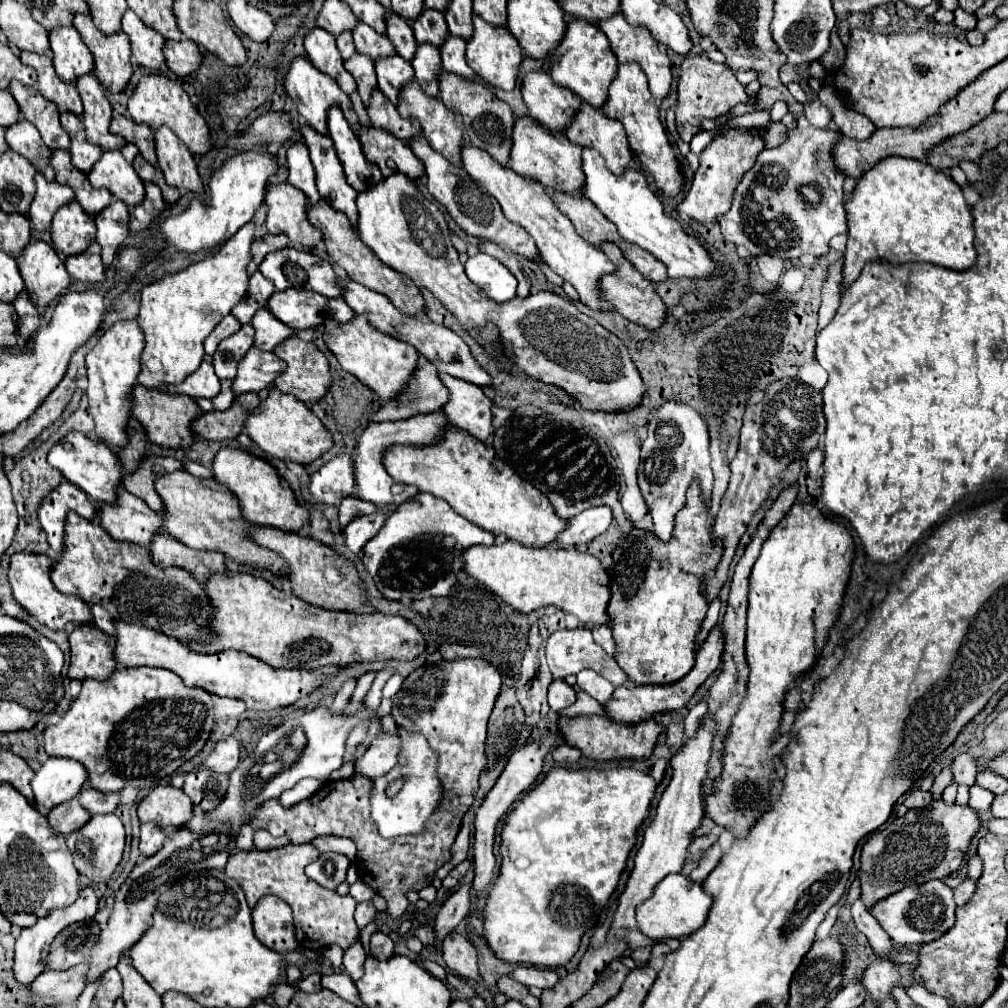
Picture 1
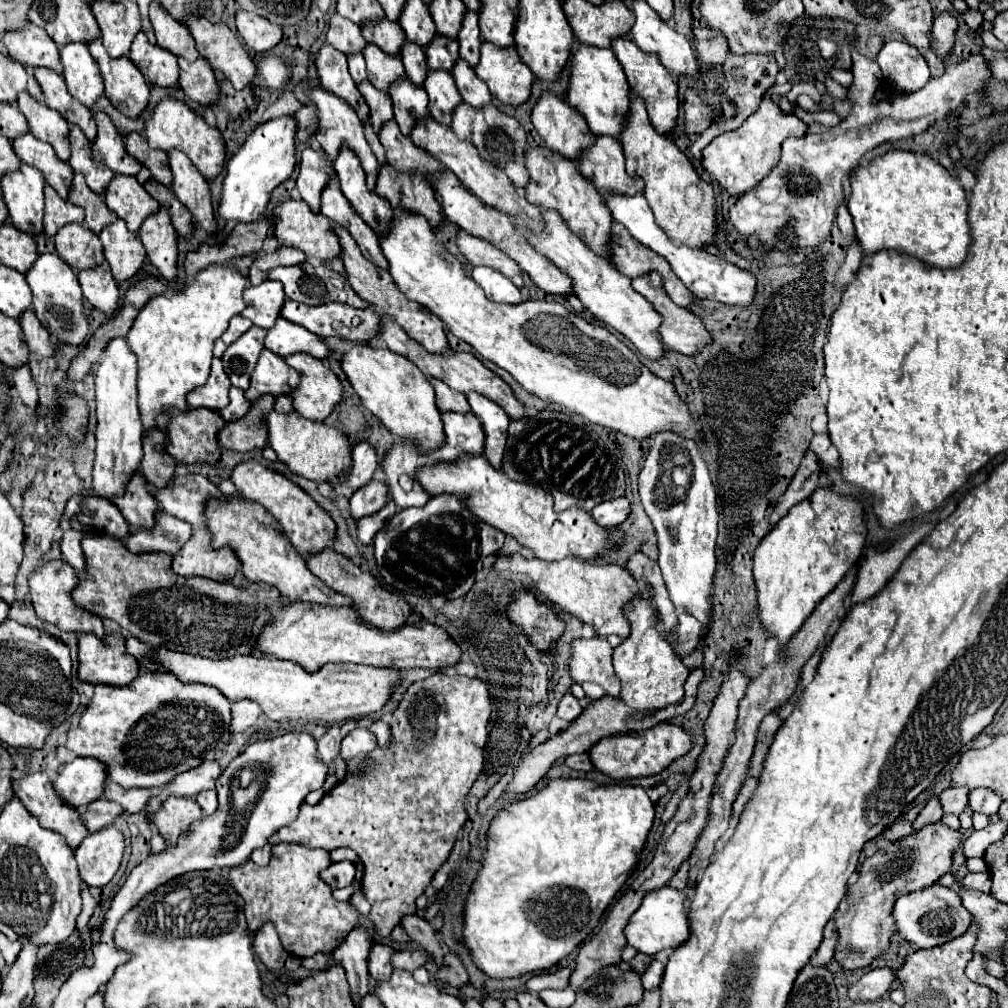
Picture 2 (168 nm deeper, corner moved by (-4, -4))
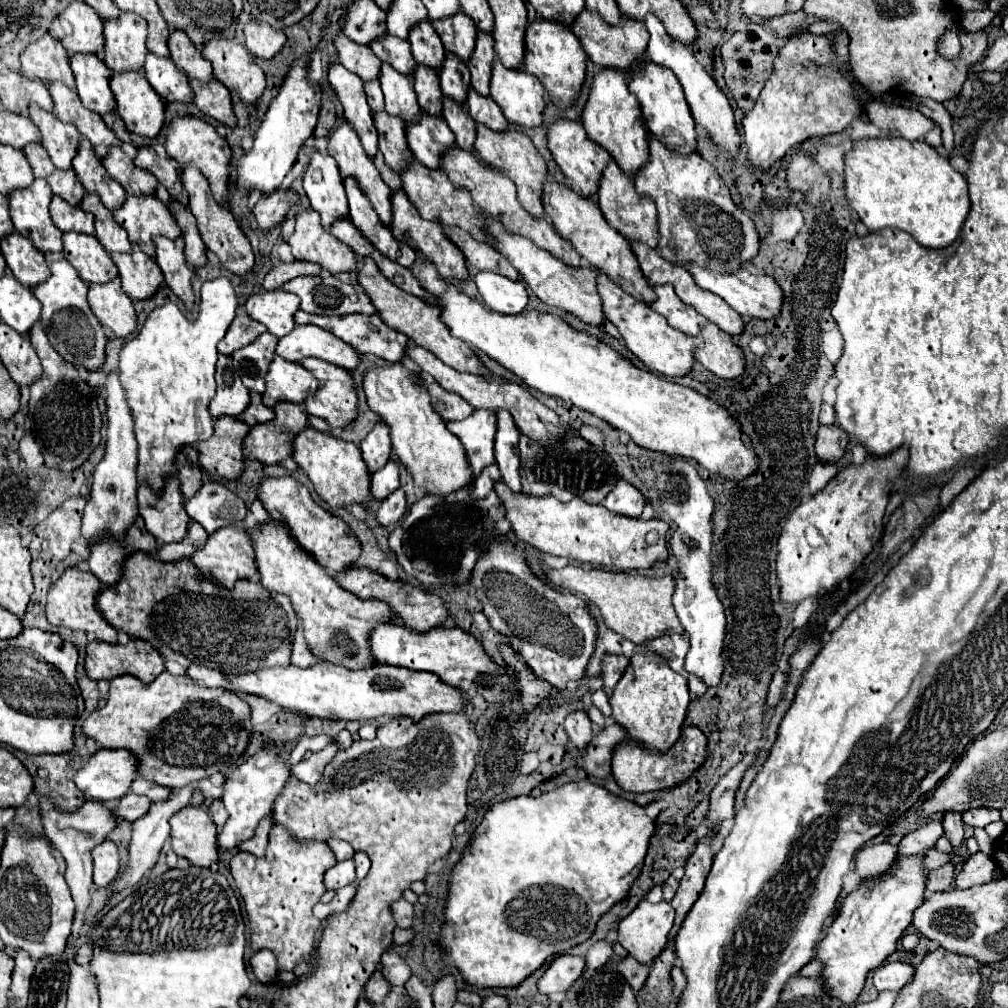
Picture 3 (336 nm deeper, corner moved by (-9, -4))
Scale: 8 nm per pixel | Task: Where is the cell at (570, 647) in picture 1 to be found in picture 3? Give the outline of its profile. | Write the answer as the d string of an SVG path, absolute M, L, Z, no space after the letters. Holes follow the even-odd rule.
M604 654L602 662L600 662L600 666L602 666L600 678L602 678L606 688L614 690L614 686L618 684L618 680L620 680L624 668L628 666L628 662L630 660L624 654Z

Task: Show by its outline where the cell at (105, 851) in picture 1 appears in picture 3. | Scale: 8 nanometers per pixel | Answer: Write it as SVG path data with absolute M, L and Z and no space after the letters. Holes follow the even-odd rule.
M104 840L92 850L92 858L94 858L94 884L98 888L108 886L118 876L120 870L120 852L116 842Z

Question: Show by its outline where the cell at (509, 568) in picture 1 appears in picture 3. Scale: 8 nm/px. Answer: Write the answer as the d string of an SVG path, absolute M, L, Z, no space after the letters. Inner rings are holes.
M568 564L560 570L550 568L546 576L554 586L564 586L564 590L598 606L604 624L634 644L644 644L646 640L664 636L668 632L678 632L678 634L684 632L672 608L672 592L674 592L672 576L648 578L642 574L610 572L602 568L582 568L574 564Z

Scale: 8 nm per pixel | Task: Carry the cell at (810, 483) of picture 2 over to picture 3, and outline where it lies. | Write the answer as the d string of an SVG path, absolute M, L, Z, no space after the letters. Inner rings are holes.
M822 426L816 436L816 460L826 464L836 464L846 452L848 436L838 430L838 426Z

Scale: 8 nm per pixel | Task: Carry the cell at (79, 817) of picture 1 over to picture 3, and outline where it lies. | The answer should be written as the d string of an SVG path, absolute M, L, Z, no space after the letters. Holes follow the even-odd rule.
M126 794L124 798L120 798L118 806L112 810L114 816L118 820L128 820L128 822L136 822L138 818L142 818L150 808L148 798L144 796L136 796L136 794Z

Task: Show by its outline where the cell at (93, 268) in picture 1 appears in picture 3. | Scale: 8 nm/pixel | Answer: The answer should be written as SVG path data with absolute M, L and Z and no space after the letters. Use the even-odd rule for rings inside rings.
M114 278L110 282L102 282L102 284L90 284L90 288L88 288L88 302L90 302L92 312L100 320L100 324L106 326L106 328L110 328L112 334L116 334L120 338L126 338L128 334L132 334L136 330L134 306L132 306L130 296L122 290L120 278Z

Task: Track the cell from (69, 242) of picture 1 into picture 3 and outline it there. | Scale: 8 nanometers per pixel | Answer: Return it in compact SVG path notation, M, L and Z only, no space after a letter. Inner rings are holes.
M66 232L64 240L64 258L76 268L78 276L86 282L108 282L118 276L118 268L112 262L110 254L104 250L100 240L90 234Z

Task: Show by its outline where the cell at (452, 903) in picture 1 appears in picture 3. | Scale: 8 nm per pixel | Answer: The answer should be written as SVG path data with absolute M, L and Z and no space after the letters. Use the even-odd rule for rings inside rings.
M392 950L382 954L380 966L382 966L384 974L388 976L388 982L392 982L392 986L404 986L412 974L412 968L408 966L406 958Z

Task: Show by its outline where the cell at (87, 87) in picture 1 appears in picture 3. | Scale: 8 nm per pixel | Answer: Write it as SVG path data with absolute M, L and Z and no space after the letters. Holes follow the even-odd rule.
M110 146L108 154L102 158L102 166L124 186L126 194L152 194L158 184L152 172L134 166L122 146Z

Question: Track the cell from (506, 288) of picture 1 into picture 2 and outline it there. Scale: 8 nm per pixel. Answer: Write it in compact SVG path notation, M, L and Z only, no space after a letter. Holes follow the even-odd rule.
M477 266L473 268L471 278L483 288L485 296L491 302L497 302L497 304L519 304L521 302L519 288L509 278L505 278L501 272L493 268Z

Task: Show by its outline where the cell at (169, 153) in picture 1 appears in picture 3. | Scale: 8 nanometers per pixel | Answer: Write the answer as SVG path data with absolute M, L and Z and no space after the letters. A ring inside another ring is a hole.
M188 164L184 168L184 172L182 172L182 184L184 184L186 192L188 192L188 198L190 198L188 208L190 208L190 212L198 220L198 230L200 230L200 236L202 236L206 248L212 250L220 258L222 266L226 266L228 270L232 270L238 276L244 276L254 266L254 254L252 254L252 246L250 246L248 238L238 228L234 216L214 200L214 196L210 192L210 186L208 186L208 180L204 178L204 174L196 166Z

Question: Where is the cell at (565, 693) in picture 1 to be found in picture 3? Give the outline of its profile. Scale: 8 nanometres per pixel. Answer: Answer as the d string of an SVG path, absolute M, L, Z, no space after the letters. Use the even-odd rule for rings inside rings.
M574 710L566 716L564 720L564 728L566 728L566 734L568 738L572 740L572 744L578 748L578 750L584 750L584 746L588 746L588 742L592 740L594 736L594 730L592 730L592 722L588 718L588 714L584 710Z

